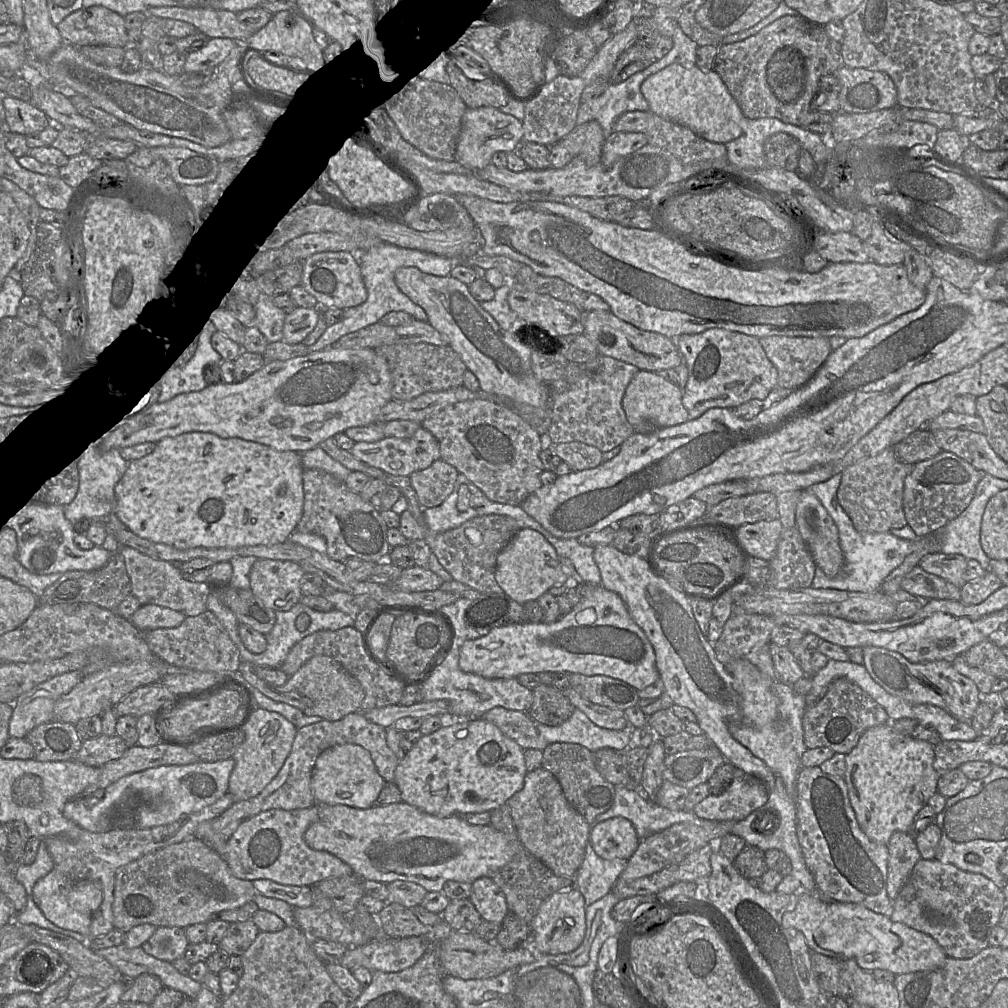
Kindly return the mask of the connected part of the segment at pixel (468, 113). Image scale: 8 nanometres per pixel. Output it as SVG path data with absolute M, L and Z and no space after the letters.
M490 106L467 107L461 120L455 160L472 171L483 169L491 163L494 153L517 151L523 142L523 134L522 122L510 114L502 113L498 108Z

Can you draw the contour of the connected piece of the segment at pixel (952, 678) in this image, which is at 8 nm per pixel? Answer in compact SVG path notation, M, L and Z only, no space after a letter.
M876 646L862 648L863 665L873 680L884 690L911 704L931 704L942 708L960 722L971 724L982 701L976 684L955 670L952 663L936 660L912 663L901 654Z

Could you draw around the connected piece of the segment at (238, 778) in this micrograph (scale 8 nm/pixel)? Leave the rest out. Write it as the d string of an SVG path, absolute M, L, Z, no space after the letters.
M257 707L242 730L245 739L232 756L235 767L228 785L234 802L255 797L271 782L288 757L298 729L279 713Z

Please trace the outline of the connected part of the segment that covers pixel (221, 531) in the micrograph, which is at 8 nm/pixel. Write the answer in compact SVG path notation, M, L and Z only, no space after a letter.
M186 432L157 442L153 452L132 461L114 488L114 514L133 533L177 549L239 548L284 543L303 513L301 454L277 451L238 437L221 438L210 432Z

